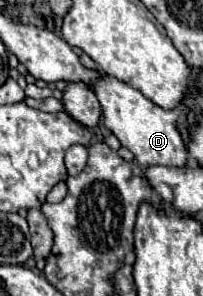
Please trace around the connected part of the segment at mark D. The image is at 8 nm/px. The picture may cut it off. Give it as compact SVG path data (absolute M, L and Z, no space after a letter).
M107 74L95 84L95 94L103 110L105 126L119 138L121 146L129 148L135 154L135 160L141 166L175 166L183 168L187 164L187 148L183 144L181 132L177 130L177 120L181 118L181 110L163 110L151 100L147 100L139 90L129 84L111 78Z

